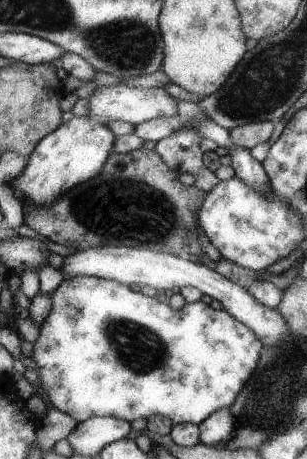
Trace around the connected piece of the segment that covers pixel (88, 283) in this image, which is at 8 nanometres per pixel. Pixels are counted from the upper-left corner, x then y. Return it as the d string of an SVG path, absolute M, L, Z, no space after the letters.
M76 276L71 278L64 278L61 283L56 287L53 291L51 297L51 308L50 313L46 316L46 319L40 324L40 331L36 336L36 339L33 343L33 353L32 359L35 361L35 366L37 367L37 373L40 380L40 386L42 389L46 391L46 395L48 396L48 401L51 403L52 407L58 409L62 413L66 413L70 417L74 418L77 423L83 422L88 418L97 418L100 416L110 416L116 419L126 420L131 422L133 419L142 418L147 419L151 415L162 415L162 417L168 417L170 421L172 421L172 425L179 423L193 423L200 424L204 420L207 419L208 416L211 415L212 412L215 412L220 408L228 408L229 405L232 405L232 402L235 400L235 397L239 395L240 391L242 391L244 384L250 379L252 372L255 371L256 367L258 367L260 352L262 351L262 347L264 346L262 342L255 336L255 333L249 329L247 325L244 325L239 319L232 317L227 311L212 311L212 309L208 309L206 305L202 305L202 303L198 302L190 302L185 303L181 309L173 311L168 306L168 303L159 303L155 297L149 298L140 292L134 292L132 289L128 288L126 284L121 284L117 281L107 280L106 278L97 278L94 276Z

